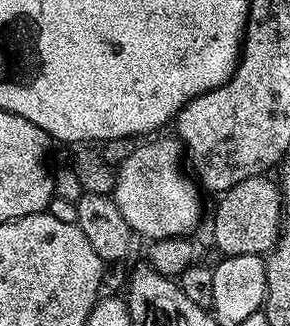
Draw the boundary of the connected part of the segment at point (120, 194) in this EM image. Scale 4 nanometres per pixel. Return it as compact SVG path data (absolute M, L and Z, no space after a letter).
M173 137L157 138L143 141L143 146L135 145L132 154L117 164L112 197L135 235L147 234L150 240L181 238L189 235L197 224L202 214L202 198L195 179L184 169L182 143Z

